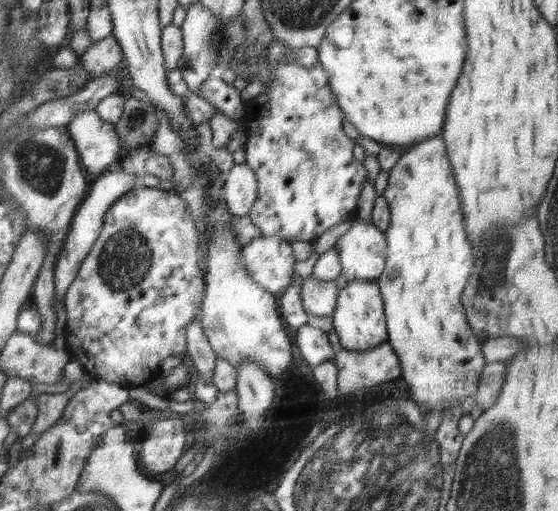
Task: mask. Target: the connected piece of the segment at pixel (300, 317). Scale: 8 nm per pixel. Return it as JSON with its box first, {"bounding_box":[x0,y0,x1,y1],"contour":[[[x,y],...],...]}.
{"bounding_box":[278,279,309,330],"contour":[[[301,279],[294,280],[287,289],[280,294],[278,302],[279,315],[285,326],[298,330],[309,321],[309,315],[301,303]]]}

